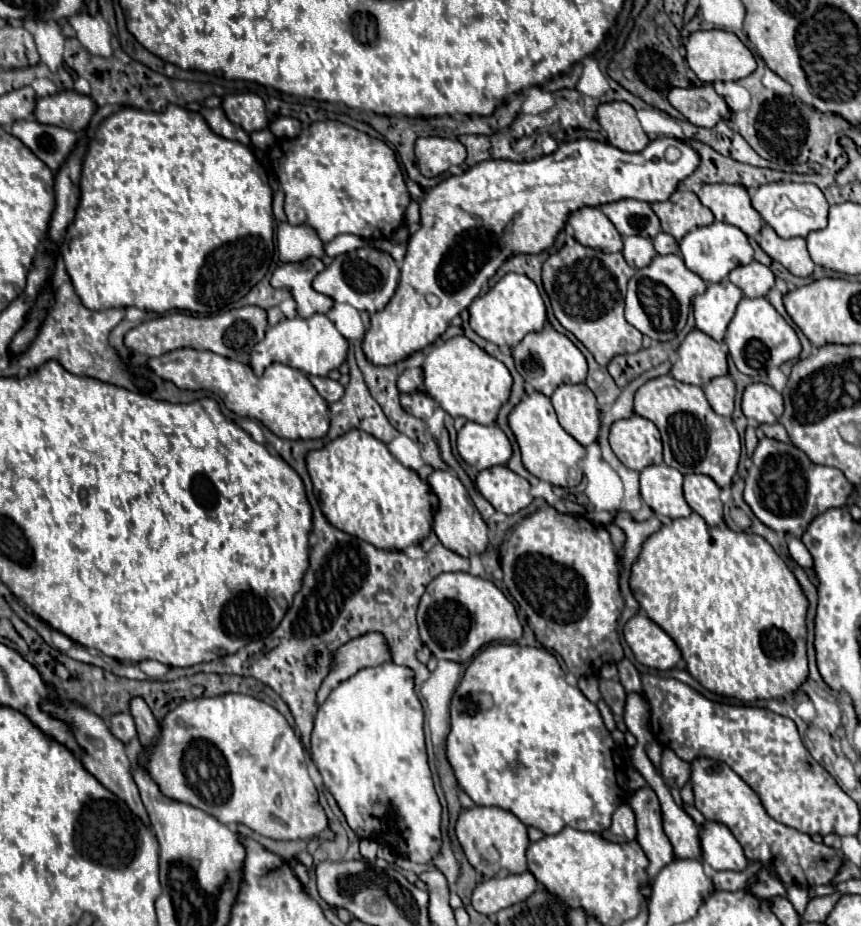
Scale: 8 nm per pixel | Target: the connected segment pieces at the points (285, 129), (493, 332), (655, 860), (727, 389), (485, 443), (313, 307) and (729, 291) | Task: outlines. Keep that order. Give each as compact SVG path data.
M276 118L270 122L272 134L290 134L290 138L296 138L300 134L300 122L296 118Z
M506 274L502 276L484 296L474 298L468 306L470 328L488 342L498 346L516 346L528 332L542 330L546 324L544 300L536 284L526 278L526 274Z
M646 785L632 794L628 804L636 816L636 842L650 862L646 874L654 880L658 872L674 860L672 844L662 827L660 803L655 792Z
M728 374L722 376L722 378L712 378L704 386L704 394L706 394L706 398L708 398L708 402L710 402L710 406L714 408L716 414L732 416L736 386L734 386L734 382Z
M466 422L458 430L456 448L460 458L476 470L506 464L512 456L510 442L496 424L482 426L478 422Z
M310 258L306 262L288 262L274 270L270 284L274 288L288 286L292 290L292 296L298 304L298 314L302 318L310 318L312 314L328 314L328 310L334 306L334 300L326 294L318 294L312 288L312 280L316 274L324 270L322 260Z
M730 280L708 284L704 294L692 298L696 328L722 342L740 298L742 290L738 290L738 286L734 286Z

